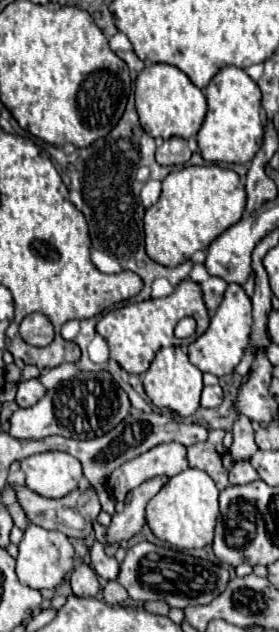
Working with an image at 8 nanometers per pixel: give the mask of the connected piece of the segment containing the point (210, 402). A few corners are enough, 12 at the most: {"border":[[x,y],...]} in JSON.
{"border":[[219,384],[203,388],[201,406],[217,408],[223,402]]}

